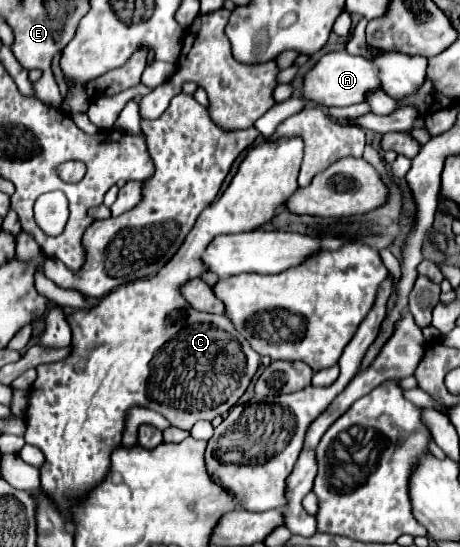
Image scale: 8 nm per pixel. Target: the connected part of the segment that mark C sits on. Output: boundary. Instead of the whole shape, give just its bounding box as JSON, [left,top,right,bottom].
[25,137,303,511]

